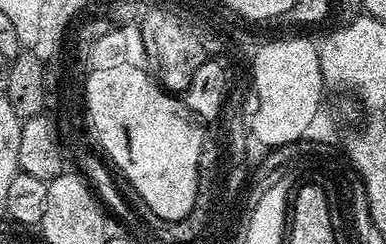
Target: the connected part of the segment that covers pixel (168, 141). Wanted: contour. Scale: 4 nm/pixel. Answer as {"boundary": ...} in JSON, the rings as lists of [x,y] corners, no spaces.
{"boundary":[[[102,71],[102,75],[92,75],[90,78],[90,115],[92,116],[92,126],[100,136],[98,146],[104,152],[105,158],[110,163],[119,163],[124,168],[122,179],[128,184],[129,190],[139,199],[146,202],[146,207],[151,211],[154,219],[164,218],[170,222],[180,222],[189,217],[190,211],[194,207],[197,199],[198,169],[199,160],[198,149],[194,149],[194,123],[186,119],[186,111],[178,111],[179,98],[163,90],[161,86],[152,78],[152,75],[138,75],[138,71]]]}

